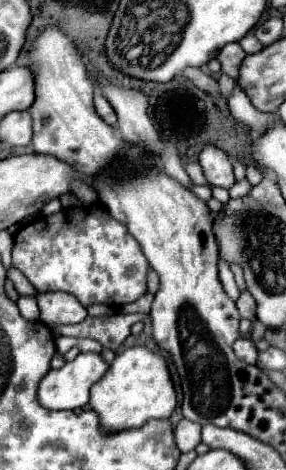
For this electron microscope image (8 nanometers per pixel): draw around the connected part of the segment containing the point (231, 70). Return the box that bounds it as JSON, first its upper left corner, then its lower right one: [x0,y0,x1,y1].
[218,42,246,82]

